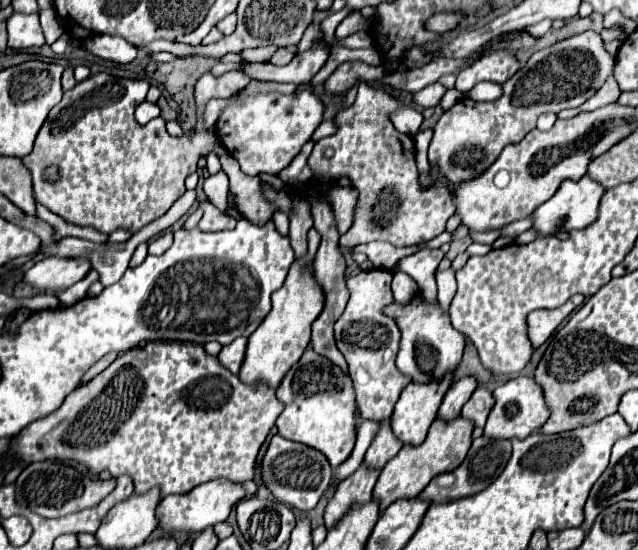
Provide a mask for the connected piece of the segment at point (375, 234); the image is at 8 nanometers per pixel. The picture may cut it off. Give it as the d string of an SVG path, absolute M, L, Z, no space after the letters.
M361 83L355 103L335 117L339 127L337 133L317 141L309 155L315 183L329 183L339 175L347 175L353 187L359 189L355 223L345 235L341 235L341 245L347 249L369 241L389 241L397 247L421 245L441 235L447 219L455 215L455 205L445 189L447 179L441 177L441 173L431 169L431 175L441 183L427 191L419 187L415 143L409 135L401 135L389 121L389 113L399 107L401 103L391 97L387 89Z

